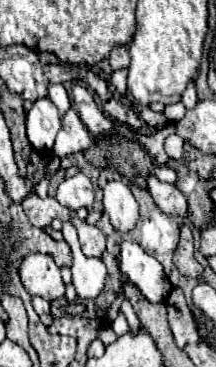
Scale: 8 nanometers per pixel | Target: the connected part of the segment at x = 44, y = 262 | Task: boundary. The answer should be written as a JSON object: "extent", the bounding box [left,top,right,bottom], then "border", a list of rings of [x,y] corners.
{"extent":[18,253,64,301],"border":[[[28,253],[18,267],[22,285],[30,295],[40,295],[48,301],[64,297],[64,281],[60,269],[50,255]]]}

